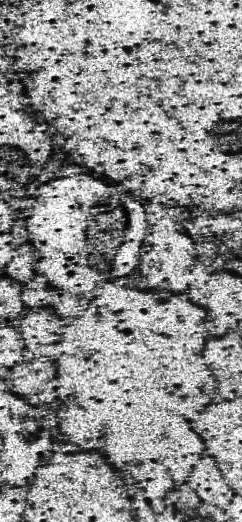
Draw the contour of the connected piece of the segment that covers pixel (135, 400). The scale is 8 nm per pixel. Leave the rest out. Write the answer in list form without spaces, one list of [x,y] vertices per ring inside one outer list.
[[[104,283],[102,285],[102,293],[94,299],[94,303],[86,309],[86,313],[74,321],[62,335],[60,341],[56,341],[56,355],[58,355],[58,363],[56,363],[56,379],[58,379],[58,399],[62,403],[62,411],[60,411],[60,429],[62,433],[76,445],[86,447],[86,449],[98,449],[102,455],[108,457],[108,461],[118,467],[120,471],[128,473],[132,479],[136,479],[144,489],[146,489],[146,497],[148,499],[158,499],[162,495],[166,495],[166,491],[170,491],[178,481],[182,481],[186,477],[186,473],[192,469],[192,465],[196,465],[196,461],[200,459],[202,451],[204,451],[204,441],[202,437],[192,429],[192,415],[196,411],[200,411],[204,405],[210,403],[210,393],[214,389],[214,379],[204,363],[204,343],[206,343],[206,335],[202,329],[202,319],[204,319],[204,311],[190,303],[180,299],[176,293],[168,293],[168,291],[134,291],[128,287],[118,287],[114,283]]]

